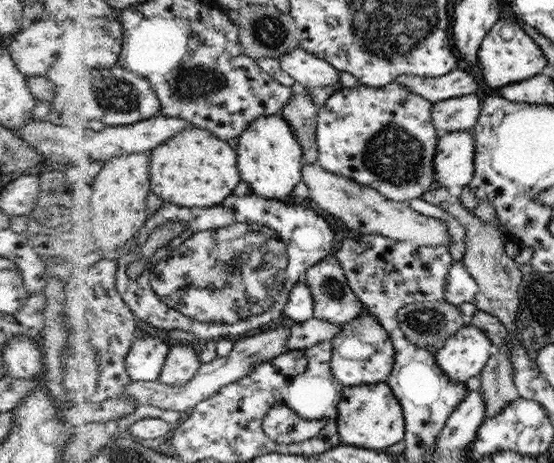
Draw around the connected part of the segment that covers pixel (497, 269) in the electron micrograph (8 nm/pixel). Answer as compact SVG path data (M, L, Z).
M446 187L436 188L428 193L424 192L424 198L431 205L441 208L456 218L466 228L466 253L462 261L468 273L478 283L478 292L472 303L476 305L477 310L490 313L500 320L510 335L508 341L518 341L514 320L516 320L516 310L518 310L518 286L524 276L520 272L518 263L506 251L507 243L511 240L506 225L500 223L498 218L494 223L484 222L463 205L460 197L450 194Z

